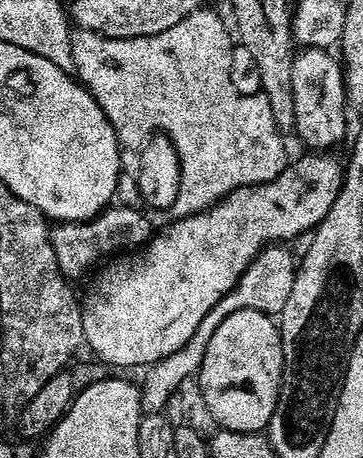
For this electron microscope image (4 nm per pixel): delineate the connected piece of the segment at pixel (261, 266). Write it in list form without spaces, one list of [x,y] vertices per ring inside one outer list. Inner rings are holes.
[[[270,248],[264,250],[253,261],[248,272],[242,276],[241,283],[209,313],[207,320],[203,320],[203,324],[199,324],[199,332],[195,332],[192,345],[204,348],[207,344],[211,344],[211,336],[215,336],[215,332],[219,332],[219,324],[223,324],[223,320],[227,320],[227,316],[235,316],[235,312],[254,310],[270,316],[279,316],[283,312],[283,308],[287,308],[287,300],[291,300],[291,288],[295,288],[299,269],[298,259],[296,257],[293,259],[293,254],[289,250],[292,249]]]

